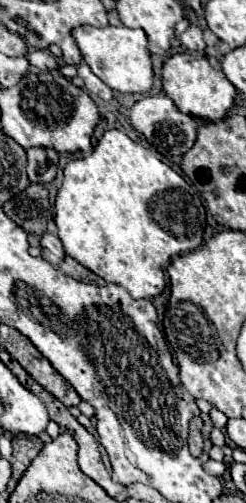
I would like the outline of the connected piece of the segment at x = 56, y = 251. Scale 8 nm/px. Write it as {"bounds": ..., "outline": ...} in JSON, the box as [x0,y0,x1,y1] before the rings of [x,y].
{"bounds":[41,233,65,265],"outline":[[[45,233],[43,235],[43,239],[41,239],[41,257],[45,259],[45,261],[49,261],[51,265],[59,265],[61,261],[63,261],[63,257],[65,257],[65,251],[63,251],[63,245],[61,245],[61,239],[57,237],[57,235],[53,235],[53,233]]]}

